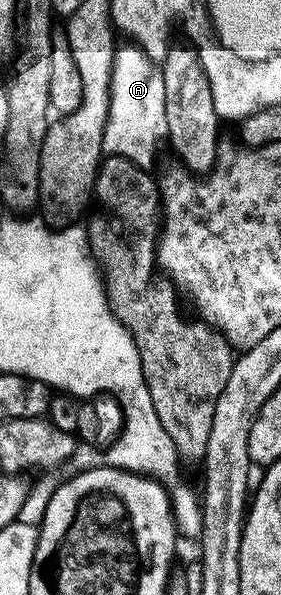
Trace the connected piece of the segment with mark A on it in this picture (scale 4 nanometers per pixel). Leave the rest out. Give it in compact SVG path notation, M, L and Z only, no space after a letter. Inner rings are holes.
M123 44L113 57L110 79L110 109L105 134L102 139L104 152L110 158L122 157L132 165L149 167L157 153L157 143L166 136L164 75L160 64L153 65L144 48L136 44Z

